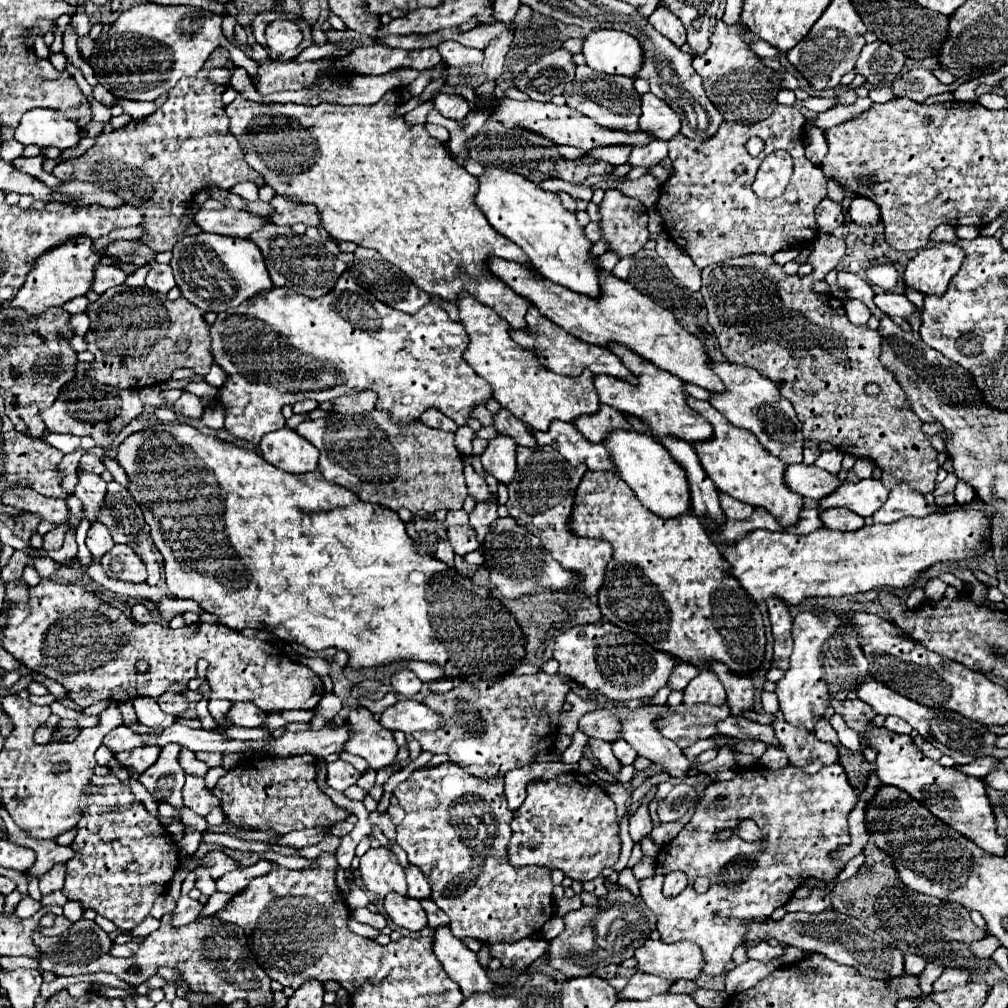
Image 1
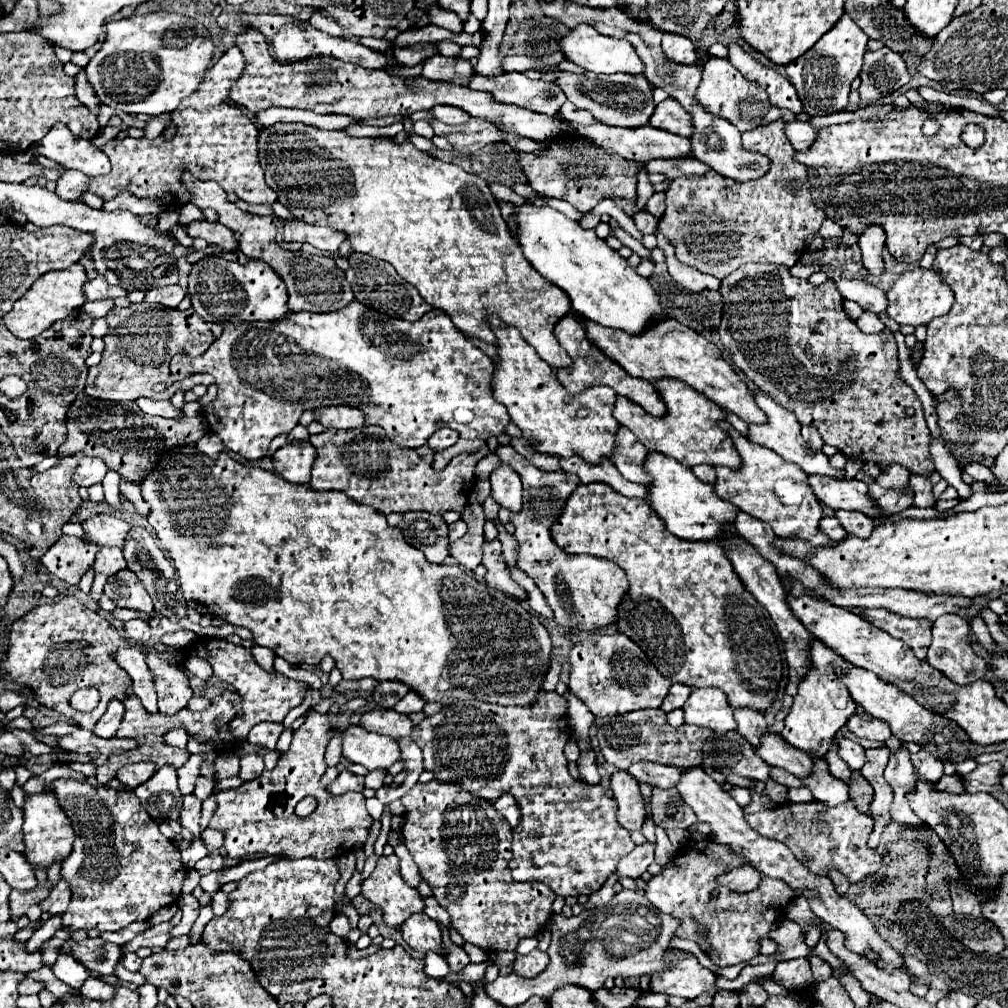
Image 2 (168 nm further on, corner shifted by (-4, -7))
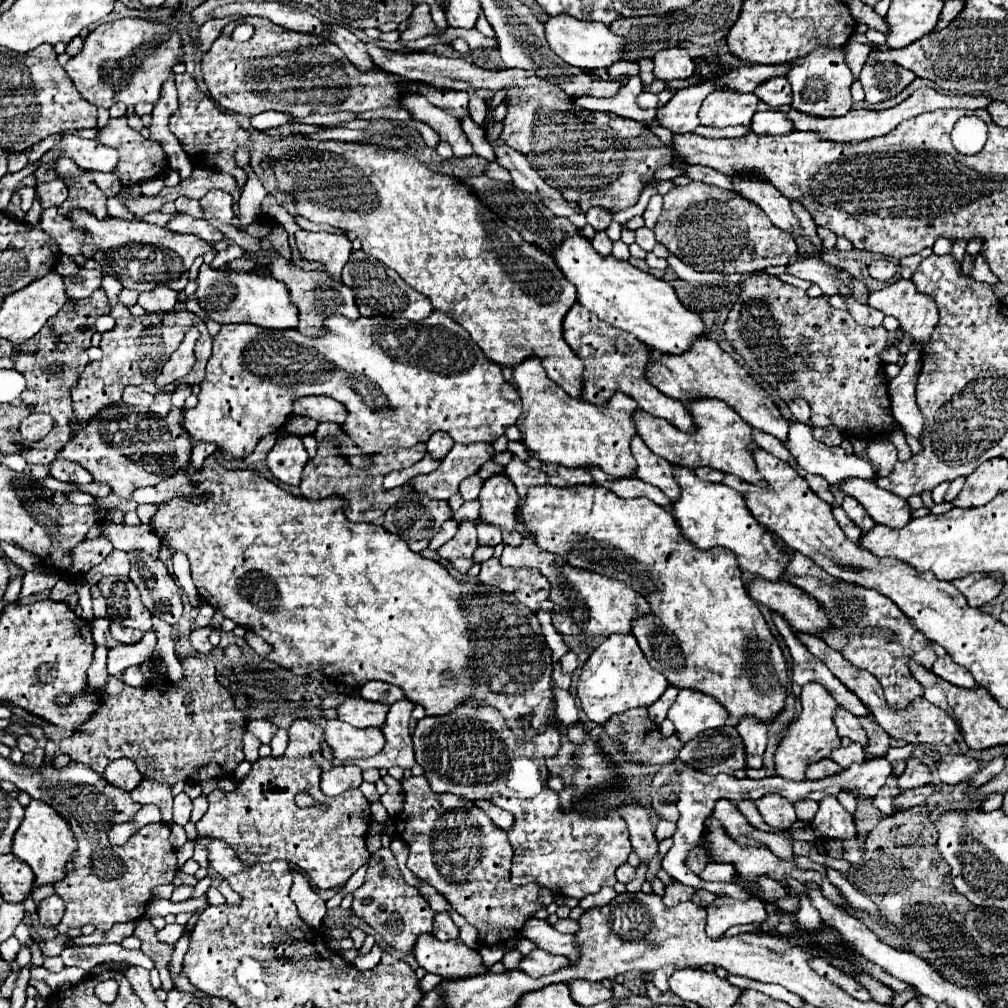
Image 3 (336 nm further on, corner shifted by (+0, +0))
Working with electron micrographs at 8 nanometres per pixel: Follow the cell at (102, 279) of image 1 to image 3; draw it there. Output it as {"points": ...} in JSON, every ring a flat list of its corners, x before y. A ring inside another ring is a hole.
{"points":[[80,268,75,276,65,277,66,294,69,299,79,300,88,298,94,290,100,288,102,272,99,269]]}

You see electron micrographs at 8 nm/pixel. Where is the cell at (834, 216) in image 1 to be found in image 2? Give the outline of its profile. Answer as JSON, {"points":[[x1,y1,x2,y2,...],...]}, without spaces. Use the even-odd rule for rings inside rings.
{"points":[[822,221,822,227,820,227,820,235,824,237,824,239,832,239,832,241,836,241,838,245,842,243,842,229,834,223,834,221]]}

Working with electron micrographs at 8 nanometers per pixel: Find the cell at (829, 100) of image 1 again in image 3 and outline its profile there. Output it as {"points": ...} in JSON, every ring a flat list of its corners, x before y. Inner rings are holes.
{"points":[[780,76,780,78,770,78,768,82,762,82,760,86,756,86,754,94,766,102,772,108,780,108,780,106,788,106,792,102,792,90,788,86,788,78]]}

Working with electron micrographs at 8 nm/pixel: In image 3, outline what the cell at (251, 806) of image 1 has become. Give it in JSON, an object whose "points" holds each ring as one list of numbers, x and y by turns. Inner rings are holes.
{"points":[[296,718,288,729,289,742,288,754,296,756,280,756,280,758,260,758,252,764,250,774,236,784,232,792,224,790,214,790,208,794,210,808,208,812,196,822,196,830,200,836,212,836,228,842,228,846,234,848,238,858,242,862,254,864,254,862,268,862,268,860,290,860,298,868,302,868,306,874,310,874,312,886,326,890,326,888,336,888,342,886,366,860,368,860,368,850,364,844,368,824,370,824,370,802,364,798,364,794,356,790,346,790,340,796,324,796,320,792,320,766,312,758,312,752,322,750,324,740,324,728,316,724,310,718],[302,790,308,790,316,802,322,806,312,806,306,810,300,810,294,804,294,796]]}

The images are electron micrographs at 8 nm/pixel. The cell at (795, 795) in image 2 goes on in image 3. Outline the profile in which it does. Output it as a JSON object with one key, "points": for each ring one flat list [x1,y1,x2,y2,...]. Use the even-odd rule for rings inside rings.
{"points":[[810,799,800,800,794,803,797,818,802,821,810,822,818,811,819,804]]}

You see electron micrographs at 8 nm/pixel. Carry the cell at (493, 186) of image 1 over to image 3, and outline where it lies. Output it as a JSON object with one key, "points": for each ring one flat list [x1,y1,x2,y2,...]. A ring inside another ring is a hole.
{"points":[[566,234,564,242,560,242,560,246,552,246,548,254,564,272,564,278,576,286,578,302,582,306,610,326,634,334,646,346,658,348,666,354,680,354,690,348,692,340,704,334,702,320,680,304,674,288,666,280,654,278,652,274,642,272,640,268,626,260,618,260,612,254,598,254,592,248,592,242,582,234]]}

